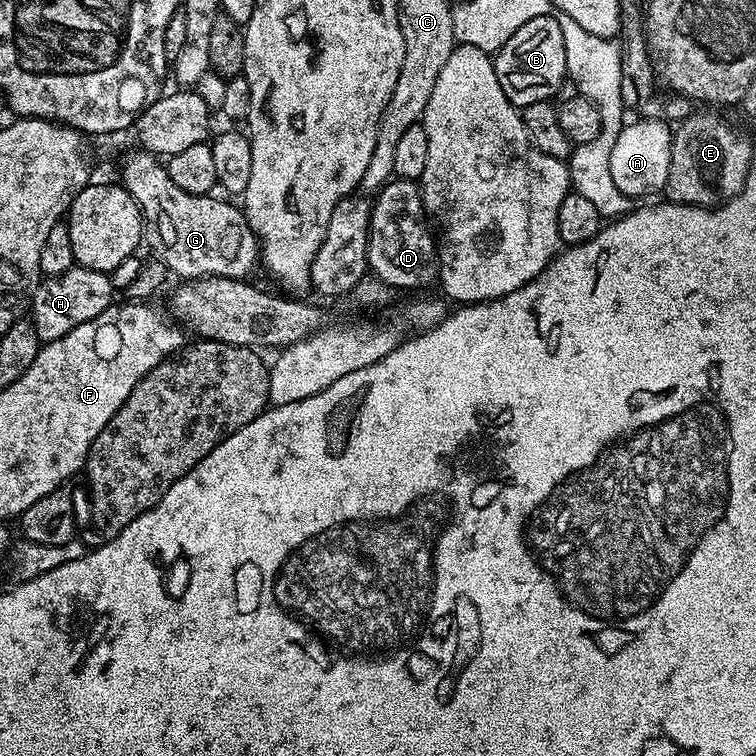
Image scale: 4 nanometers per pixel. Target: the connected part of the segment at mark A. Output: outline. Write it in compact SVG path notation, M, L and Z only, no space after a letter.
M657 118L625 123L610 150L610 176L624 196L639 198L658 191L661 193L667 187L673 129L665 119Z

